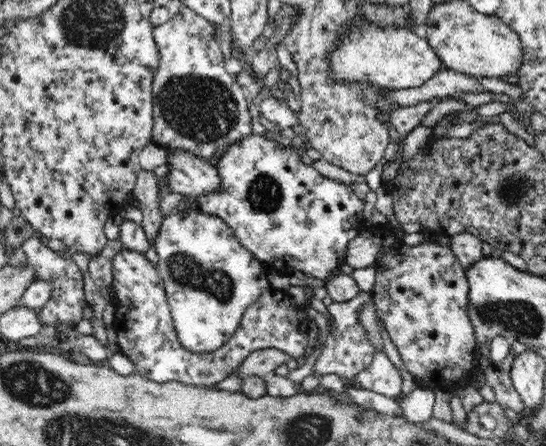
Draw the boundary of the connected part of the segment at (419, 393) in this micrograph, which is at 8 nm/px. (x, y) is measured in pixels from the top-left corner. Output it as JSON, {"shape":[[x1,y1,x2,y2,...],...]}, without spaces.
{"shape":[[418,386,410,394,400,394,396,397,396,402,402,409,403,416,410,422,421,424,432,418,432,407,435,400,435,392,431,388,420,388]]}

